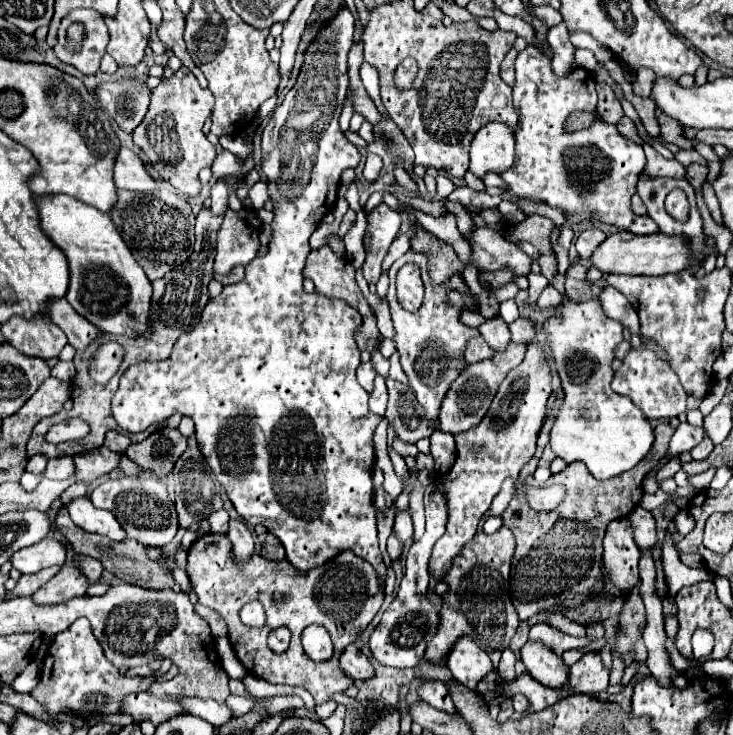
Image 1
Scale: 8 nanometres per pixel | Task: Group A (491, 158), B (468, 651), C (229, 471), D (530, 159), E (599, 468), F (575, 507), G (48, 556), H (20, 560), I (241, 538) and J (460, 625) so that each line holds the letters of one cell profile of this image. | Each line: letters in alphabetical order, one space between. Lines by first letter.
A
B
C
D
E
F
G H
I
J

